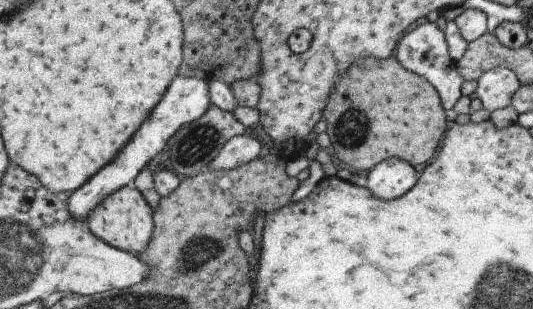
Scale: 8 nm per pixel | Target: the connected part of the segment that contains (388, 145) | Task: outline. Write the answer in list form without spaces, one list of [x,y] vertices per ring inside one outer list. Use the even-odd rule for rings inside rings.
[[[359,58],[354,66],[333,90],[324,114],[335,155],[359,174],[366,174],[377,162],[393,156],[411,162],[411,166],[429,162],[446,132],[447,122],[431,83],[405,70],[395,58]]]

